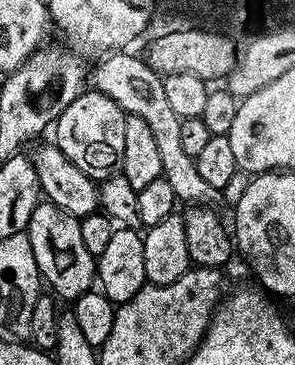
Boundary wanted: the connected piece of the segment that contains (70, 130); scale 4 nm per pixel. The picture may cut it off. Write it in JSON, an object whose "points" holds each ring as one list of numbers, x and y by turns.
{"points":[[94,88,77,96,65,112,53,124,55,130,54,145,65,152,67,159,81,172,85,172,91,178,102,180,112,173,122,163,125,152,125,124,128,115,114,102,109,100,99,90]]}

